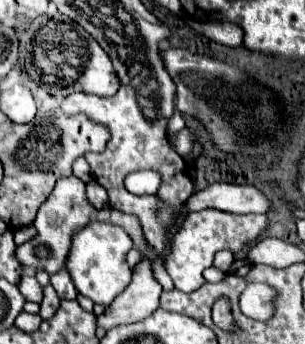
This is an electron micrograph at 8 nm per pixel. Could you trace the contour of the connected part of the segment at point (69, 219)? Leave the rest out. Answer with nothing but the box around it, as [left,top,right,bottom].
[16,176,94,274]

